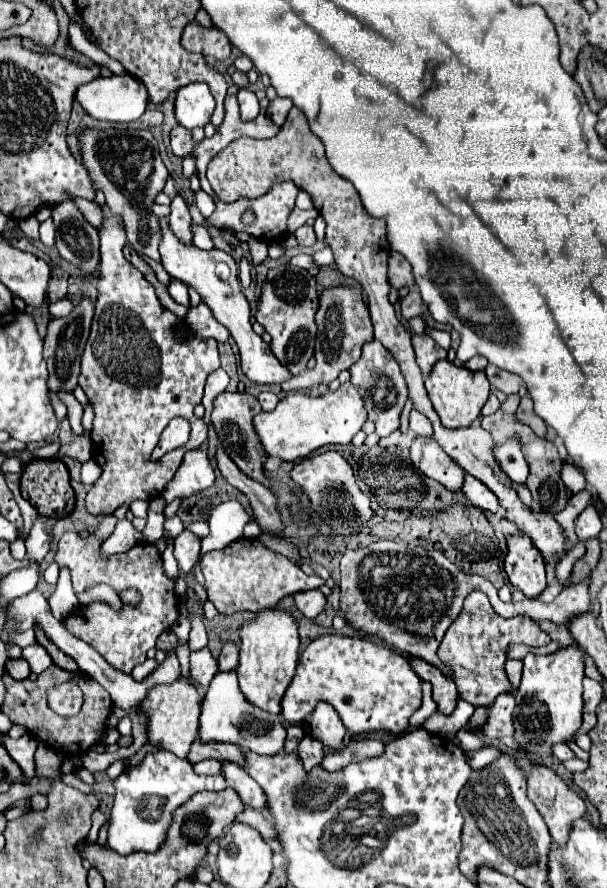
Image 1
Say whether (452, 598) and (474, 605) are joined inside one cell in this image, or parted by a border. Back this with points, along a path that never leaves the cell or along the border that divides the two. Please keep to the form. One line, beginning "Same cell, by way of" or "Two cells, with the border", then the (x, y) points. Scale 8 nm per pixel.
Two cells, with the border (438, 651), (447, 629), (461, 614), (464, 600), (474, 590), (484, 591), (488, 595), (493, 609), (499, 615), (506, 618), (519, 615), (528, 617)

